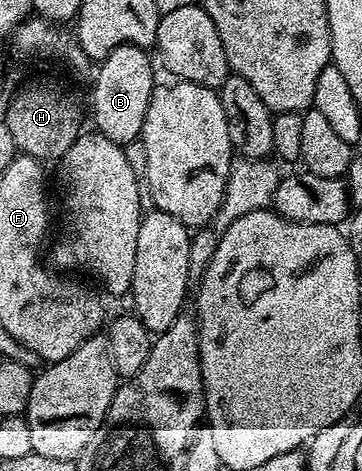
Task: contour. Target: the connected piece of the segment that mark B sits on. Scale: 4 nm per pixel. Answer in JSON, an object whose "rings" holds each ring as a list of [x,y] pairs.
{"rings":[[[119,45],[99,62],[96,82],[92,85],[92,121],[95,132],[106,135],[121,147],[137,140],[144,126],[146,107],[154,88],[152,61],[136,45]]]}

